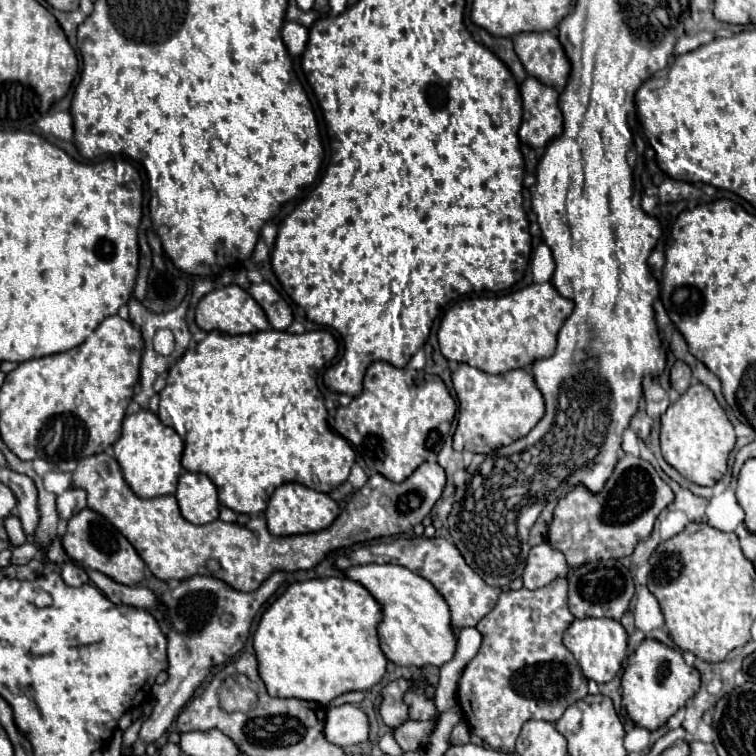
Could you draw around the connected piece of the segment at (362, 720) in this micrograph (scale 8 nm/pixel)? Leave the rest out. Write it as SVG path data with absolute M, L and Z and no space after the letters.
M341 705L327 709L325 737L339 747L359 745L369 739L367 713L357 705Z

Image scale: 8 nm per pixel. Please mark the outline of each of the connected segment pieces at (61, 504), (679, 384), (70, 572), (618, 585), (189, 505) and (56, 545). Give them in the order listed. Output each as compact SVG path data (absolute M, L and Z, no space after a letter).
M67 489L63 495L57 497L57 511L59 511L59 519L69 521L75 513L83 511L85 507L85 497L87 493L83 489Z
M675 361L671 367L671 387L679 393L685 393L687 387L691 385L691 369L683 361Z
M65 563L63 569L61 569L61 575L63 575L63 581L65 581L67 585L73 585L73 587L83 585L83 583L89 583L89 577L87 577L87 573L83 571L83 567L79 567L79 565L75 565L75 563Z
M617 559L595 561L577 567L573 569L573 573L569 573L567 581L569 581L569 609L577 619L585 617L621 619L633 597L633 577L629 569L623 567Z
M183 471L175 489L181 515L197 525L211 523L219 517L217 487L203 473Z
M55 537L55 539L51 541L49 551L47 551L47 557L49 557L49 561L51 561L51 563L55 563L55 565L63 565L65 561L69 561L69 559L67 559L67 555L65 555L65 551L63 551L61 537Z

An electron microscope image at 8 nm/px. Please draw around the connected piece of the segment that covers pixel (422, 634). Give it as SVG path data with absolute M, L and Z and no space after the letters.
M391 563L355 565L345 569L343 575L351 581L361 583L381 605L383 617L377 625L377 635L381 649L389 661L397 665L423 667L423 665L443 665L449 659L453 659L457 639L451 631L449 607L427 579L415 575L407 567Z

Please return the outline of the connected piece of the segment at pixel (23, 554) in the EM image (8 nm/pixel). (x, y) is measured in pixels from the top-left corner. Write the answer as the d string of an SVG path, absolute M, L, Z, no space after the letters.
M25 543L25 545L19 545L19 547L13 549L11 563L13 565L25 565L25 563L29 563L35 557L37 557L37 547L33 543Z

